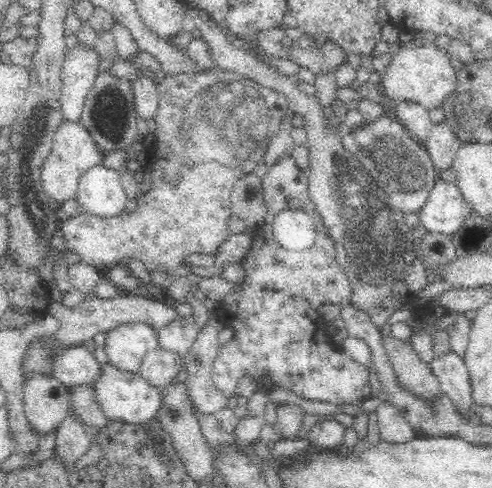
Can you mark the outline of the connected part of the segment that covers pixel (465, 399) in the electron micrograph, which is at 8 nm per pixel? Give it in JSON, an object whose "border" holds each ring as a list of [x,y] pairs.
{"border":[[[448,349],[435,355],[430,366],[438,377],[439,388],[448,393],[462,410],[470,409],[472,386],[464,358]]]}

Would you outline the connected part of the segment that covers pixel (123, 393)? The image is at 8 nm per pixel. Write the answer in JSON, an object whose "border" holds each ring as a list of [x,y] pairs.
{"border":[[[110,363],[104,365],[102,371],[104,376],[94,391],[100,408],[108,418],[128,425],[146,425],[158,417],[164,406],[164,394],[161,388],[150,384],[139,372],[131,373],[118,369]]]}

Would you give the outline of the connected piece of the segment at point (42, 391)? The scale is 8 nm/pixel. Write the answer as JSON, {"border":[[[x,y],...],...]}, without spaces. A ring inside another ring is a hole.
{"border":[[[55,376],[28,378],[23,388],[23,411],[40,436],[57,434],[69,413],[67,390]]]}

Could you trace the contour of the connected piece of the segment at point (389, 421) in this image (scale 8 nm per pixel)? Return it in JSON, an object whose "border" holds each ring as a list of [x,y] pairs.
{"border":[[[383,402],[377,406],[375,411],[384,443],[404,445],[418,438],[419,435],[408,425],[406,419],[393,406]]]}

